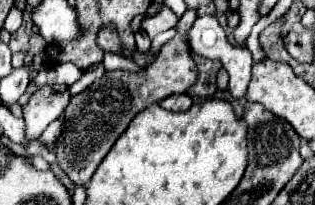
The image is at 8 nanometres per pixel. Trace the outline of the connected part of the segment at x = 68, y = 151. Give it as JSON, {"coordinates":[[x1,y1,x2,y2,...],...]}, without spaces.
{"coordinates":[[177,34,173,40,169,40,161,48,161,54,155,58,155,62,141,72,127,72,127,70,105,72,103,78,95,80,81,94,71,96,63,112,65,118,63,132,55,142,55,156,59,168,67,174,67,178,75,186,85,186,93,176,95,168,111,150,111,146,117,142,117,138,127,130,129,122,141,110,145,110,149,104,161,102,171,94,187,92,187,88,195,82,195,78,197,78,197,68,193,58,189,56,187,38,183,34]]}

